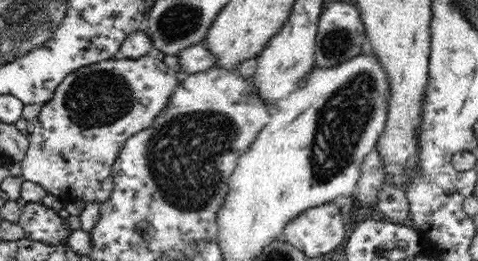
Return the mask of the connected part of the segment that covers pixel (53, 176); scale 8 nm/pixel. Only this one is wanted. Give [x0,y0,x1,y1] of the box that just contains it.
[21,53,177,203]

